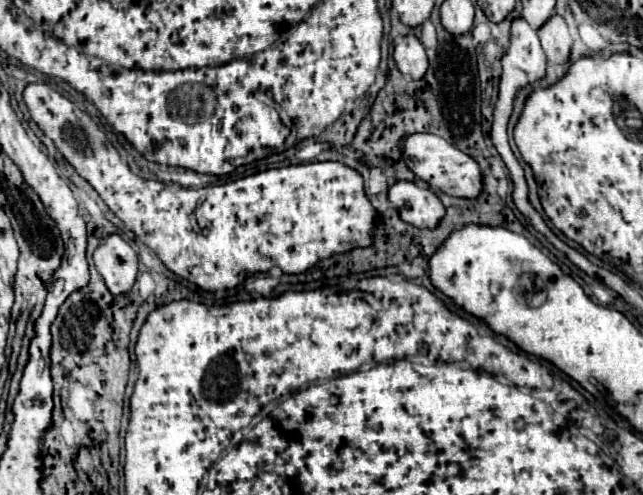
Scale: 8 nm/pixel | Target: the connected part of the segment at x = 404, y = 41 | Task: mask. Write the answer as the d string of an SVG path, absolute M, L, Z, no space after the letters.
M404 35L396 45L394 45L394 61L398 69L404 75L410 75L412 79L422 79L426 69L428 69L428 57L418 41L416 35Z

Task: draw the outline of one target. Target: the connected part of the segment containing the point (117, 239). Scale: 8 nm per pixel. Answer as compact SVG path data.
M116 233L108 235L94 251L94 265L104 277L110 293L120 295L132 289L138 273L136 251Z

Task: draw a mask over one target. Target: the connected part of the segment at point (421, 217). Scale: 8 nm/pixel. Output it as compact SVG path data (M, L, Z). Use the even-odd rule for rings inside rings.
M396 181L388 187L388 199L398 209L400 219L414 227L436 227L444 215L444 205L430 191L412 181Z

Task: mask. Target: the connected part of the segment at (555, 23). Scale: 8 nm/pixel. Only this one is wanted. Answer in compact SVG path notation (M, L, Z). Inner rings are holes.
M552 15L540 29L538 37L542 43L542 49L550 63L566 63L570 57L572 37L568 33L566 21L560 15Z

